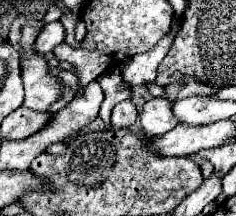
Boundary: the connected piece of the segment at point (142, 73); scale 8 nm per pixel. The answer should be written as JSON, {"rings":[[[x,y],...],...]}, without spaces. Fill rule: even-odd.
{"rings":[[[167,32],[153,50],[127,58],[123,62],[123,66],[121,66],[121,72],[123,72],[125,80],[131,86],[137,86],[137,84],[155,84],[158,66],[161,63],[161,59],[167,54],[167,50],[169,50],[169,46],[171,46],[173,40],[175,40],[175,34]]]}

